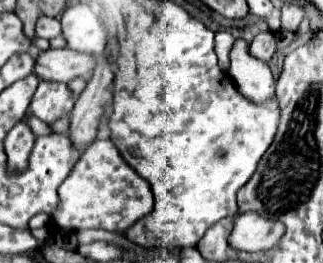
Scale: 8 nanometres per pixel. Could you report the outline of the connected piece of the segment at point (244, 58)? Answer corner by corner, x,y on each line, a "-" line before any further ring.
236,38
232,46
228,74
248,100
262,102
274,94
274,78
268,64
250,54
250,44
244,38

